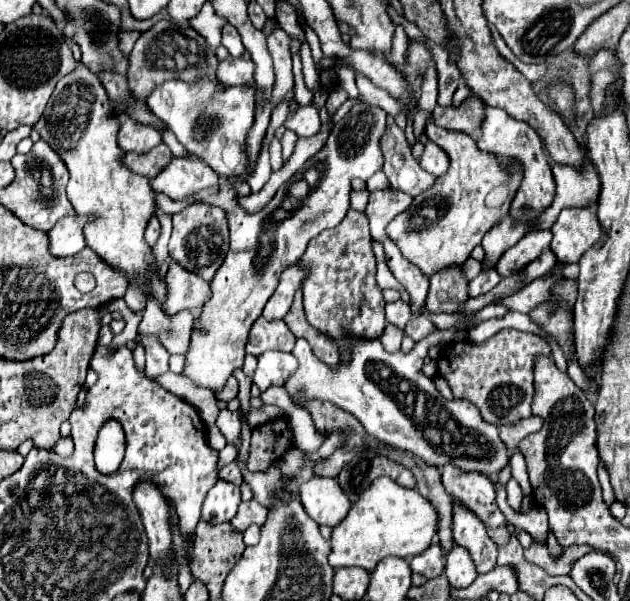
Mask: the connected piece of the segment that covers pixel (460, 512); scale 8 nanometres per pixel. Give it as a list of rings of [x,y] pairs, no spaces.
[[[462,506],[454,508],[454,542],[470,552],[478,574],[496,566],[496,544],[488,538],[482,520]]]

